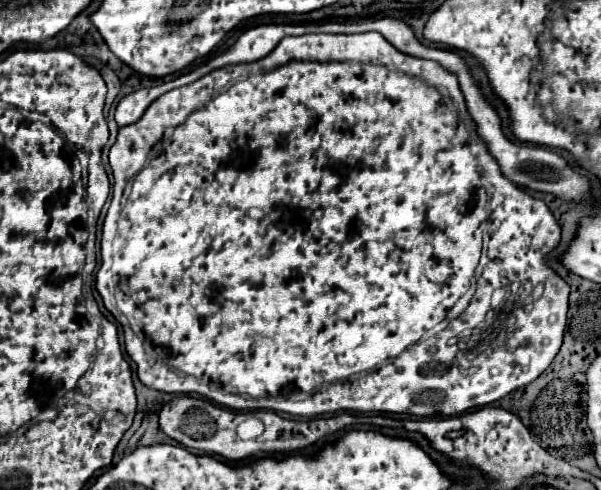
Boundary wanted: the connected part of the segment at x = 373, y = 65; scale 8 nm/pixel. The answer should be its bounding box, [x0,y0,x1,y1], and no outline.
[95,32,569,418]

